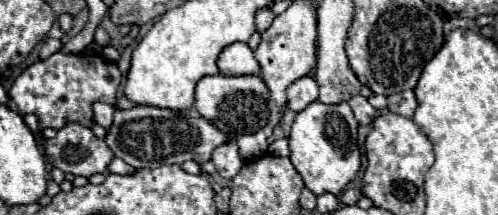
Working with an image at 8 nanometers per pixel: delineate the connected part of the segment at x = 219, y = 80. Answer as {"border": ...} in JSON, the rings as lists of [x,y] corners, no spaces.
{"border":[[[212,75],[202,77],[196,85],[196,111],[208,119],[214,127],[220,127],[226,135],[248,135],[260,131],[268,123],[268,87],[258,75],[246,77],[226,77],[226,75]]]}

